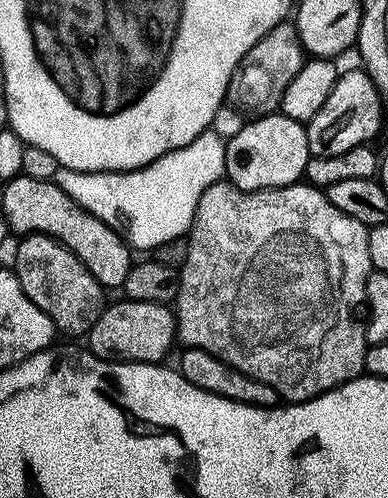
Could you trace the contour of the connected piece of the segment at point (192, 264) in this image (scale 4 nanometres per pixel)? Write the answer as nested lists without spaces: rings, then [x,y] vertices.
[[[226,179],[218,180],[205,194],[201,194],[201,202],[197,202],[195,220],[191,223],[191,231],[187,233],[189,254],[182,267],[178,269],[179,292],[173,301],[175,314],[175,334],[183,348],[205,350],[216,356],[221,362],[241,370],[249,378],[257,378],[273,390],[277,390],[280,398],[287,402],[313,400],[325,394],[331,388],[364,375],[367,343],[367,278],[371,275],[371,259],[369,258],[368,225],[357,222],[357,218],[349,218],[333,202],[329,202],[326,191],[314,184],[300,182],[284,188],[266,188],[250,192],[241,190],[236,184]]]

